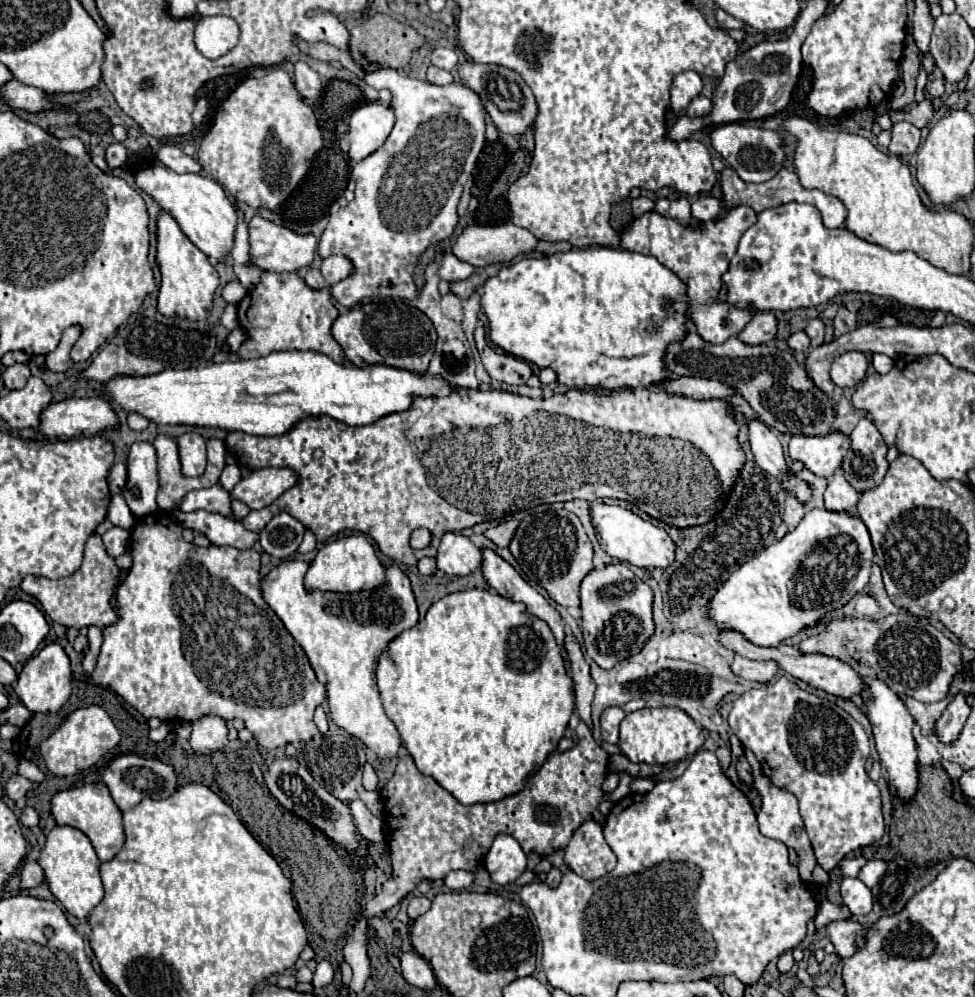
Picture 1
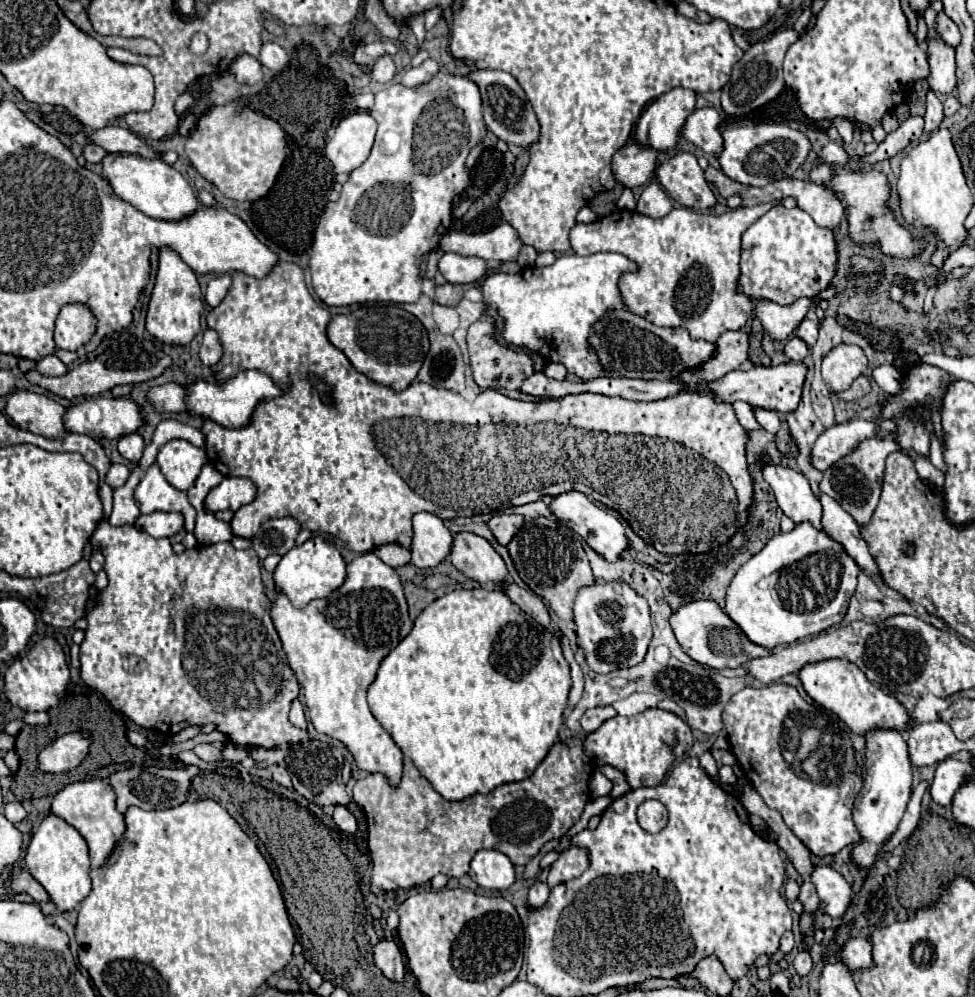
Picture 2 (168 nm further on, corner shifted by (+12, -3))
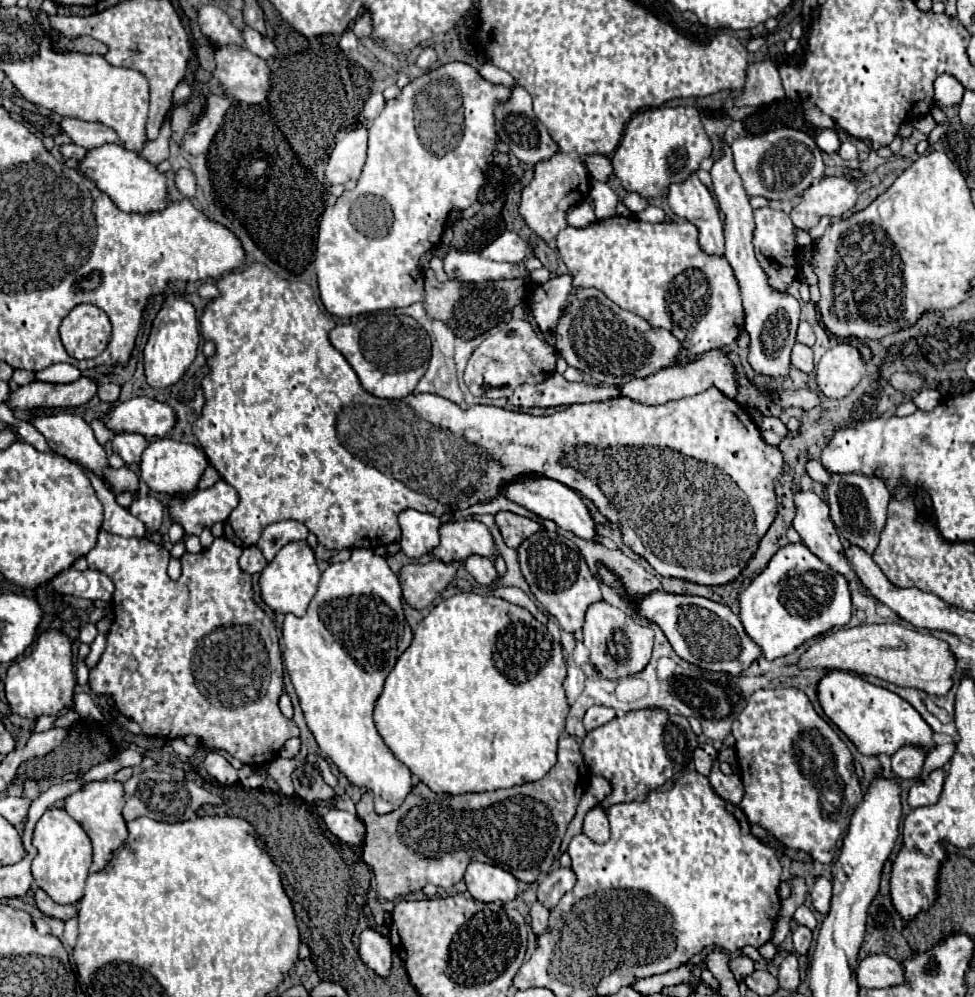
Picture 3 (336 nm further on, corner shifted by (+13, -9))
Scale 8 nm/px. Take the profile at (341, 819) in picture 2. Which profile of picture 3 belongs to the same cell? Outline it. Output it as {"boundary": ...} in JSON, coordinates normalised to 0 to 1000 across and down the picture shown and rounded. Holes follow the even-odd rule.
{"boundary":[[[341,810],[334,818],[332,818],[332,824],[336,828],[336,832],[349,841],[351,845],[355,847],[369,847],[373,843],[373,826],[367,818],[359,816],[359,814],[353,814],[353,812],[347,812],[347,810]]]}

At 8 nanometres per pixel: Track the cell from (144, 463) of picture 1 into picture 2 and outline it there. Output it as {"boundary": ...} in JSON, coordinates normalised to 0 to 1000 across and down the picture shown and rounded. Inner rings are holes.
{"boundary":[[[130,435],[130,437],[124,437],[122,439],[122,445],[120,445],[120,451],[126,459],[130,461],[136,461],[136,463],[143,463],[145,455],[147,455],[147,437],[145,435]]]}

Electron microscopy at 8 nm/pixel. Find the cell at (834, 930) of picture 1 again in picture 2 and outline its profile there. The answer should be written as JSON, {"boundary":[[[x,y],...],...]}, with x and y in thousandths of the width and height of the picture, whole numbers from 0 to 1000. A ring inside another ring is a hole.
{"boundary":[[[873,939],[867,945],[867,949],[863,951],[861,959],[873,973],[887,973],[887,971],[893,971],[893,967],[895,967],[893,955],[895,955],[895,951],[889,941]]]}

